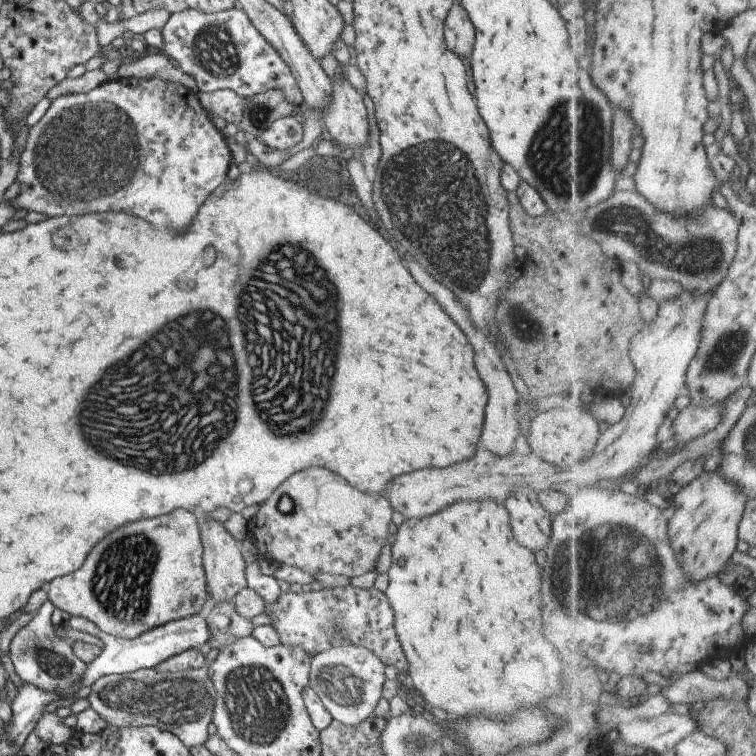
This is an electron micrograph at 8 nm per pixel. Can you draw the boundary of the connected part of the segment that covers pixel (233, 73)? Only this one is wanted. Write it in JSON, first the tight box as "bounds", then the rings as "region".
{"bounds":[160,4,304,112],"region":[[[238,4],[230,10],[214,14],[193,9],[173,13],[160,32],[162,50],[174,62],[178,62],[182,72],[194,78],[199,91],[214,93],[230,89],[247,101],[256,94],[280,90],[298,112],[304,108],[304,98],[292,71],[274,50],[274,46],[266,42],[262,34],[252,26]]]}

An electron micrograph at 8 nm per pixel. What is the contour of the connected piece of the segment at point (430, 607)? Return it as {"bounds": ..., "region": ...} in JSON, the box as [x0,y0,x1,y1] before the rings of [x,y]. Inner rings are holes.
{"bounds":[385,486,560,720],"region":[[[526,486],[516,488],[504,504],[493,498],[453,502],[428,518],[405,519],[393,529],[392,564],[385,593],[395,614],[398,640],[408,658],[408,686],[420,692],[429,708],[442,709],[453,720],[468,718],[472,712],[508,718],[518,706],[540,706],[544,698],[560,692],[560,656],[540,632],[542,578],[530,552],[548,546],[550,530],[550,513],[540,504],[538,493]]]}

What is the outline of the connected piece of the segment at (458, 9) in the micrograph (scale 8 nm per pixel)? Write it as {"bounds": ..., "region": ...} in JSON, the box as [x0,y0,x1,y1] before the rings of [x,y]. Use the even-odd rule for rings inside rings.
{"bounds":[446,4,474,58],"region":[[[454,4],[446,18],[446,44],[460,58],[470,58],[474,46],[474,26],[460,4]]]}

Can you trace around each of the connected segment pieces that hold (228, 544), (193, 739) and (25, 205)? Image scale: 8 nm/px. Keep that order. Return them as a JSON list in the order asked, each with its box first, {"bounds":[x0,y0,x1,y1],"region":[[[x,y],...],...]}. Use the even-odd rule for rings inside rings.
[{"bounds":[200,519,246,603],"region":[[[211,519],[204,521],[204,524],[200,524],[200,529],[203,546],[203,567],[208,594],[217,603],[232,602],[233,598],[246,587],[246,563],[240,551],[240,542],[224,528],[223,523]]]},{"bounds":[86,664,216,749],"region":[[[208,664],[202,668],[184,672],[158,672],[154,669],[141,669],[131,674],[107,675],[94,682],[86,698],[92,708],[110,726],[140,727],[156,726],[174,734],[187,749],[203,746],[209,738],[208,726],[212,722],[216,690],[208,676]]]},{"bounds":[10,78,233,230],"region":[[[131,78],[108,80],[100,84],[98,88],[90,90],[88,94],[70,94],[61,96],[52,101],[48,111],[37,122],[28,133],[28,138],[24,146],[24,150],[20,155],[20,164],[16,182],[21,183],[21,193],[17,198],[11,200],[10,204],[17,210],[27,210],[27,212],[40,212],[48,219],[52,217],[62,218],[64,216],[82,216],[84,214],[105,213],[114,210],[128,210],[134,212],[138,218],[143,218],[158,224],[158,226],[166,226],[172,230],[184,230],[186,226],[190,226],[192,218],[196,216],[198,208],[202,206],[202,202],[216,190],[222,182],[228,180],[227,173],[233,164],[232,154],[227,147],[226,138],[216,129],[209,118],[209,114],[202,108],[200,100],[194,91],[176,84],[176,82],[164,82],[158,78]]]}]

